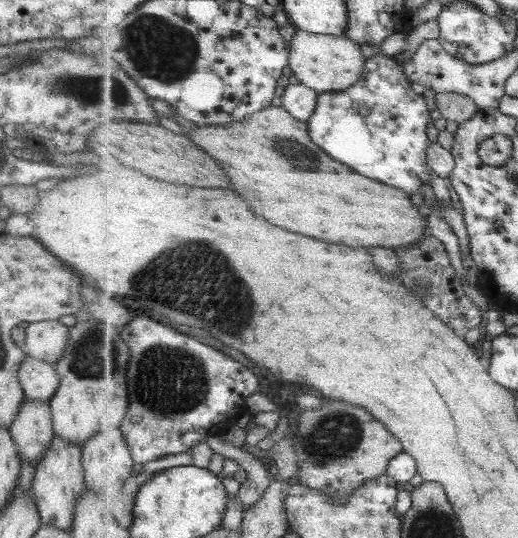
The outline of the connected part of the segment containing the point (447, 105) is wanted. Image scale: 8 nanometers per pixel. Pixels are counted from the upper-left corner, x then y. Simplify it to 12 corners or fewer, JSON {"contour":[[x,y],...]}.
{"contour":[[436,93],[446,120],[464,123],[480,109],[471,97]]}

